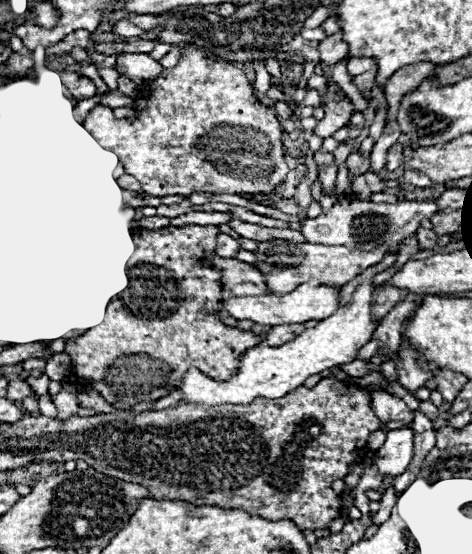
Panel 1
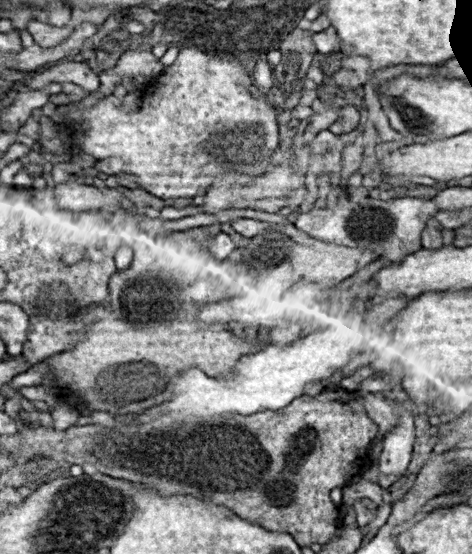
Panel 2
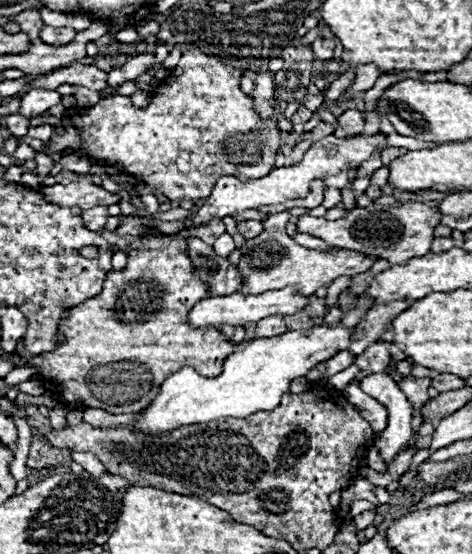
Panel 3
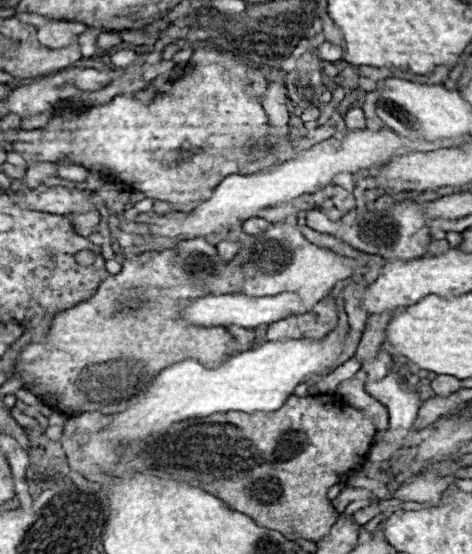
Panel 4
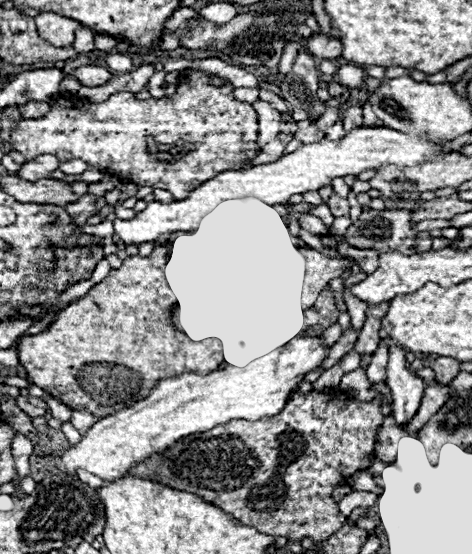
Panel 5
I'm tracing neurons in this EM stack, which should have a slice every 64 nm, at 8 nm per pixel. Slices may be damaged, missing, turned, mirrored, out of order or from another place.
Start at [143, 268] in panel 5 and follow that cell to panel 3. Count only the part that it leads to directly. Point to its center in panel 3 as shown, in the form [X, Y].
[143, 315]

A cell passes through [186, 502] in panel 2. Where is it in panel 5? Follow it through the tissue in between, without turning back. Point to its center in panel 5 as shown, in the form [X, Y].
[170, 550]

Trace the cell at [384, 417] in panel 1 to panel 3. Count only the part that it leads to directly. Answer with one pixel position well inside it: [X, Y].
[369, 408]

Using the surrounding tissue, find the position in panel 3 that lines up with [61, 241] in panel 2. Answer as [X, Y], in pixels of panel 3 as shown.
[56, 240]

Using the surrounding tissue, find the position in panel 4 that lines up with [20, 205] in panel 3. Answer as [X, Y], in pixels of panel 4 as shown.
[11, 211]

